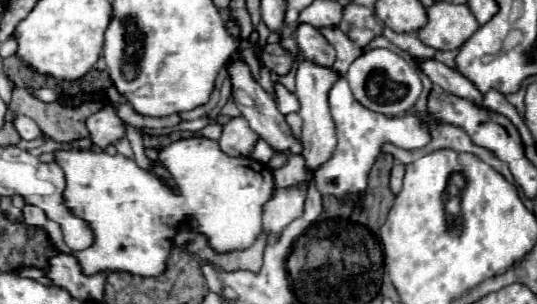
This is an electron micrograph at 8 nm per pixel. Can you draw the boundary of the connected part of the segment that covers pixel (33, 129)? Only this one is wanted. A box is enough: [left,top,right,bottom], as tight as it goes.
[16,117,42,139]

